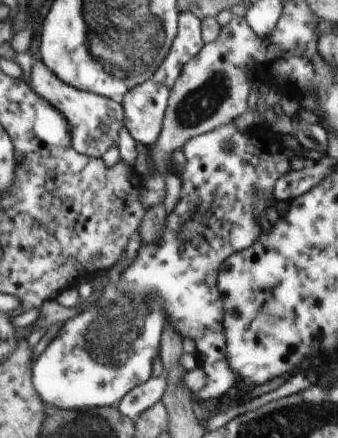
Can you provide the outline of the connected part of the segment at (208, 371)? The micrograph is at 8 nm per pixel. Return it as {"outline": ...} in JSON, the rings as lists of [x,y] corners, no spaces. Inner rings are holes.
{"outline":[[[233,121],[229,122],[229,124],[224,124],[221,125],[220,127],[217,127],[216,129],[213,129],[211,132],[202,134],[202,135],[197,135],[196,137],[190,138],[183,146],[182,150],[184,152],[186,161],[185,161],[185,166],[183,166],[183,170],[179,172],[175,172],[172,170],[172,160],[171,160],[171,170],[169,170],[169,173],[174,174],[179,177],[179,180],[181,180],[181,193],[180,193],[180,198],[179,201],[177,202],[175,208],[173,208],[172,212],[166,215],[166,223],[164,224],[164,227],[162,228],[162,231],[160,232],[159,238],[152,243],[146,244],[146,245],[141,245],[140,249],[137,251],[137,256],[135,256],[135,260],[133,260],[133,263],[129,265],[120,275],[119,281],[118,282],[109,282],[107,285],[105,285],[103,291],[101,292],[101,296],[97,298],[95,302],[91,301],[90,305],[88,307],[83,308],[81,311],[78,313],[72,313],[68,316],[68,319],[64,321],[64,324],[61,326],[59,331],[57,332],[57,336],[52,339],[52,341],[49,343],[47,348],[44,350],[44,352],[36,359],[34,362],[34,365],[32,366],[32,376],[33,376],[33,384],[35,384],[35,388],[37,388],[37,392],[39,392],[39,396],[47,402],[47,404],[53,404],[53,406],[59,406],[59,408],[67,408],[67,410],[79,410],[83,411],[85,409],[98,409],[98,408],[103,408],[103,407],[116,407],[117,405],[120,404],[120,400],[129,392],[132,391],[135,387],[138,387],[139,385],[145,384],[152,376],[151,376],[151,370],[153,370],[153,360],[155,360],[157,357],[160,357],[160,352],[161,352],[161,338],[162,334],[164,331],[165,324],[171,324],[173,326],[173,329],[175,332],[177,332],[182,339],[184,338],[189,338],[193,339],[193,342],[196,344],[196,351],[195,355],[196,358],[199,362],[199,366],[205,371],[205,374],[207,375],[207,384],[198,392],[197,398],[196,396],[193,396],[193,400],[211,400],[211,398],[219,397],[223,394],[227,393],[227,390],[231,388],[236,383],[236,374],[235,371],[231,368],[231,365],[229,364],[228,361],[228,352],[226,351],[226,348],[228,347],[226,345],[226,334],[224,331],[224,316],[222,313],[222,300],[220,299],[220,290],[218,289],[218,272],[220,271],[221,265],[224,263],[225,259],[228,259],[229,256],[231,256],[233,253],[238,253],[239,251],[242,251],[243,249],[249,248],[250,246],[253,246],[256,242],[257,239],[263,234],[262,230],[263,228],[261,225],[259,225],[259,221],[257,221],[257,218],[263,218],[265,217],[267,208],[269,206],[274,206],[278,200],[275,198],[273,195],[273,186],[275,186],[275,182],[281,178],[281,176],[285,176],[288,172],[291,171],[291,158],[293,156],[298,156],[297,153],[295,153],[293,150],[289,150],[285,147],[285,145],[282,145],[281,141],[281,135],[275,134],[274,131],[269,130],[269,129],[257,129],[257,128],[247,128],[245,131],[240,132],[237,129],[237,126]],[[227,143],[231,143],[234,148],[231,149],[230,151],[226,151],[224,149],[224,146]]]}

